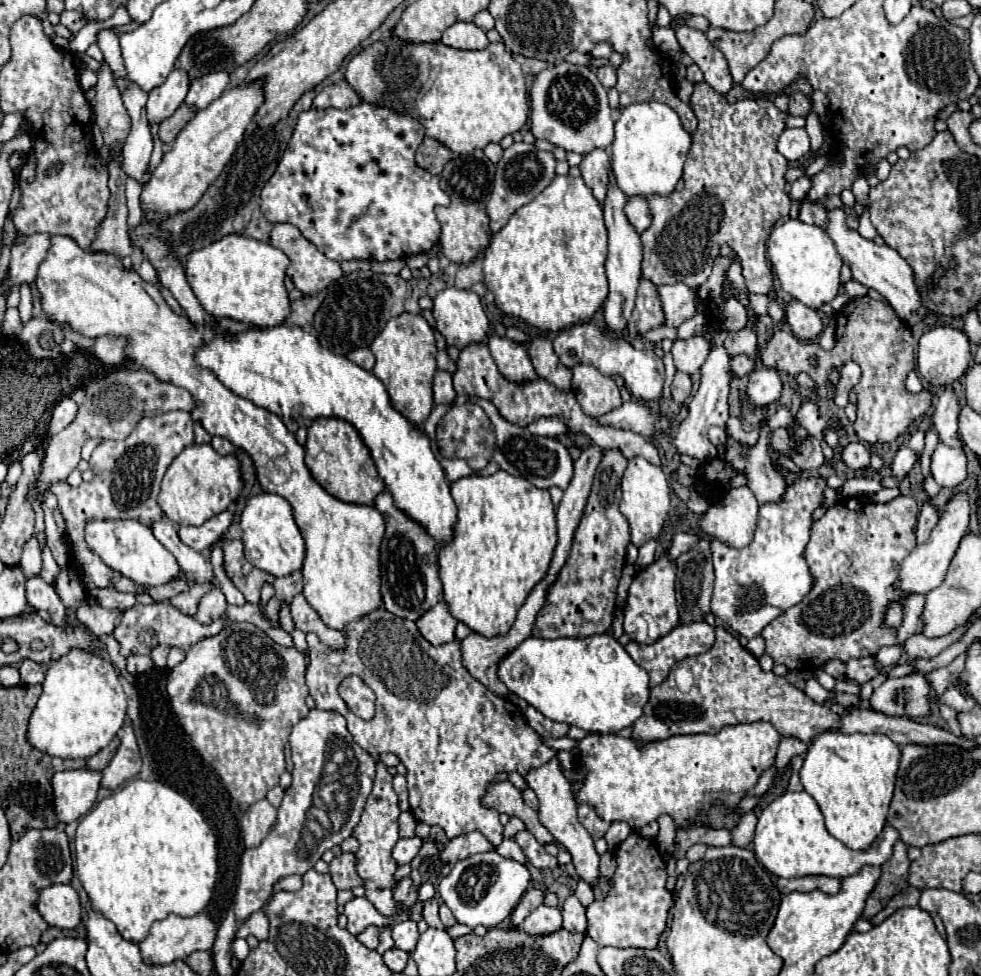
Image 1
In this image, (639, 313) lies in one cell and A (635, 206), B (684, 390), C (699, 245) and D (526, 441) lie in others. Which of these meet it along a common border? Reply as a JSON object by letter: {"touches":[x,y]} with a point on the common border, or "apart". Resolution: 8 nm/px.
{"A":"apart","B":"apart","C":{"touches":[650,280]},"D":"apart"}

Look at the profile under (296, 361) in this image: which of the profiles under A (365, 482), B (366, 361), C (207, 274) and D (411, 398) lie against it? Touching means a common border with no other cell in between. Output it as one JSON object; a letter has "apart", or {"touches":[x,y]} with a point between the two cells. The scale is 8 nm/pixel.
{"A":{"touches":[362,441]},"B":{"touches":[356,364]},"C":{"touches":[266,327]},"D":{"touches":[392,403]}}

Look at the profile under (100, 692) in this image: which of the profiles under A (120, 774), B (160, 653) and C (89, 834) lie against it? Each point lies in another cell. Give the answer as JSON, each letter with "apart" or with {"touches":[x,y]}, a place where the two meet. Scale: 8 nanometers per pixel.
{"A":{"touches":[122,725]},"B":"apart","C":"apart"}

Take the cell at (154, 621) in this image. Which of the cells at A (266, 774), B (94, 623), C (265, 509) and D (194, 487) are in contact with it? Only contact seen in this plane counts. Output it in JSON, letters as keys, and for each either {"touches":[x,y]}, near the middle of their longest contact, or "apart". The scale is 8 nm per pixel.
{"A":{"touches":[209,636]},"B":{"touches":[117,622]},"C":"apart","D":"apart"}

